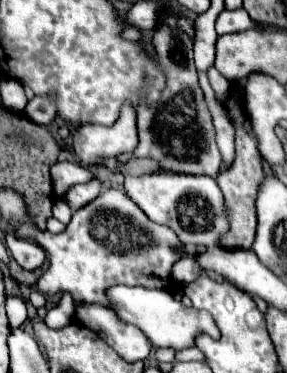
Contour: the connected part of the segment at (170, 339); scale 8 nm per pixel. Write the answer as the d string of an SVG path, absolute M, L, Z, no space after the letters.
M112 286L106 290L108 308L124 322L140 328L144 336L150 340L152 348L174 348L184 350L196 346L196 338L200 334L208 334L210 338L220 338L220 330L206 310L186 308L180 300L174 298L174 292L168 288L146 288L146 286Z

